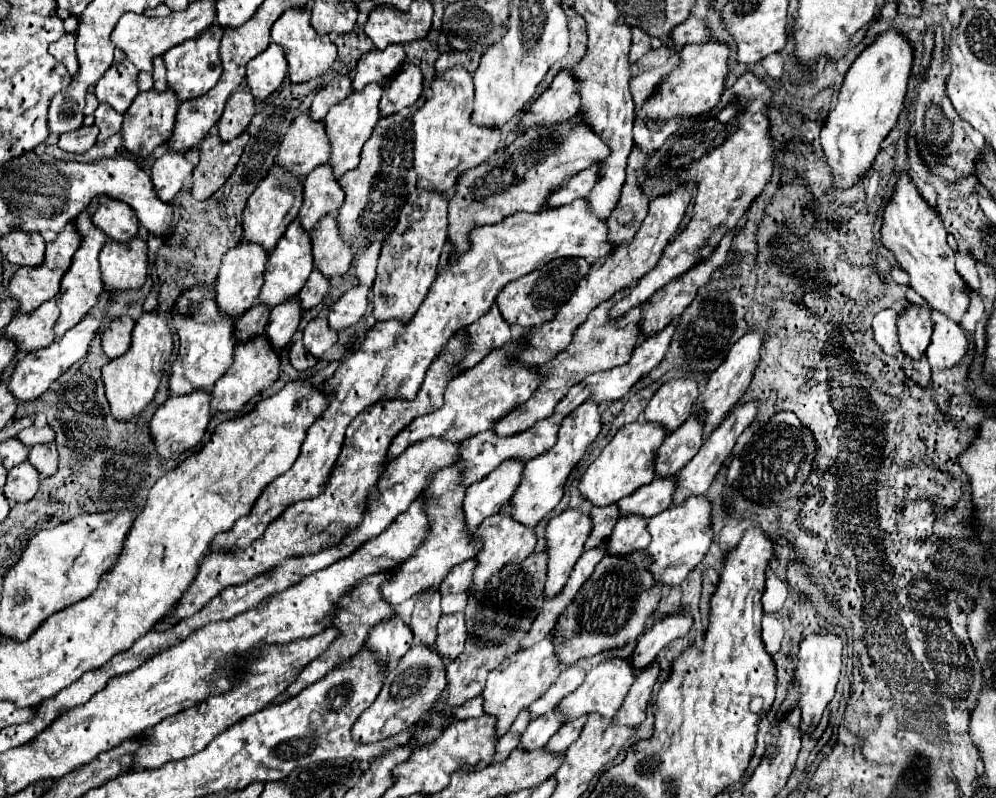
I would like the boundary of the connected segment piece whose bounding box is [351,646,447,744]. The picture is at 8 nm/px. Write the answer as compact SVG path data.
M427 646L411 648L399 660L399 666L395 670L391 670L391 674L385 676L383 688L381 688L377 700L373 702L373 706L369 706L353 724L353 728L351 728L353 740L373 744L373 742L391 738L399 732L411 730L427 714L427 710L433 708L433 704L437 702L437 698L441 696L445 686L447 686L445 664L439 658L439 654L433 650L427 650Z

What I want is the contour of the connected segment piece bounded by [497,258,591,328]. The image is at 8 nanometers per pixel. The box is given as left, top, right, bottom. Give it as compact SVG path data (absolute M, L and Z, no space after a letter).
M557 258L547 262L543 268L521 276L519 280L507 284L497 298L497 306L509 324L519 324L523 328L543 326L553 320L557 310L573 296L577 284L587 276L591 264L585 258Z

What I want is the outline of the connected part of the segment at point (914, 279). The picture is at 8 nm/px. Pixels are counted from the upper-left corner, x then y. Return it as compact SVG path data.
M901 174L897 190L885 208L881 242L895 254L899 266L911 276L911 288L927 300L927 304L945 314L953 322L961 322L969 308L971 288L963 282L955 268L955 252L947 244L947 230L937 212L919 196L913 180Z

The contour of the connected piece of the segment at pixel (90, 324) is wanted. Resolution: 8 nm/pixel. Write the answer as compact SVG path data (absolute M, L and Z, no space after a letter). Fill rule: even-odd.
M93 308L77 326L73 326L71 330L67 330L67 334L63 338L55 340L47 348L29 352L23 360L19 360L19 364L17 364L11 380L7 382L7 386L15 394L15 398L17 400L35 400L35 398L39 398L63 372L67 372L77 360L85 358L87 348L89 348L91 340L95 338L95 334L99 332L103 320L105 320L105 312L99 310L99 308Z

